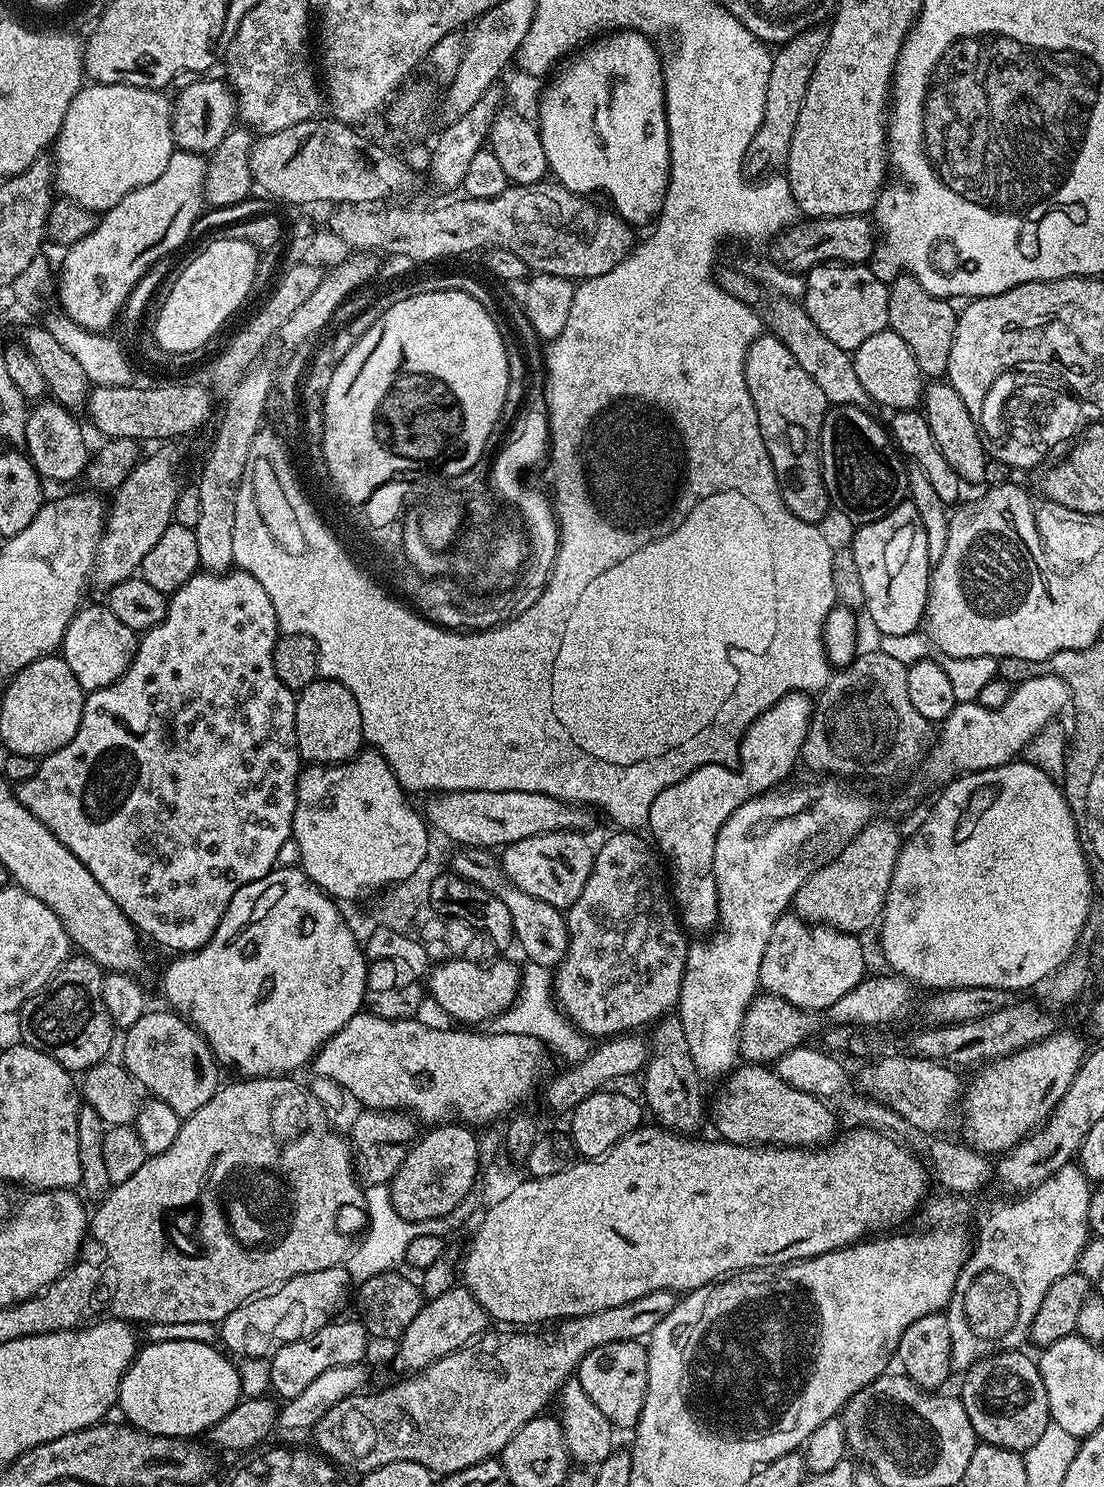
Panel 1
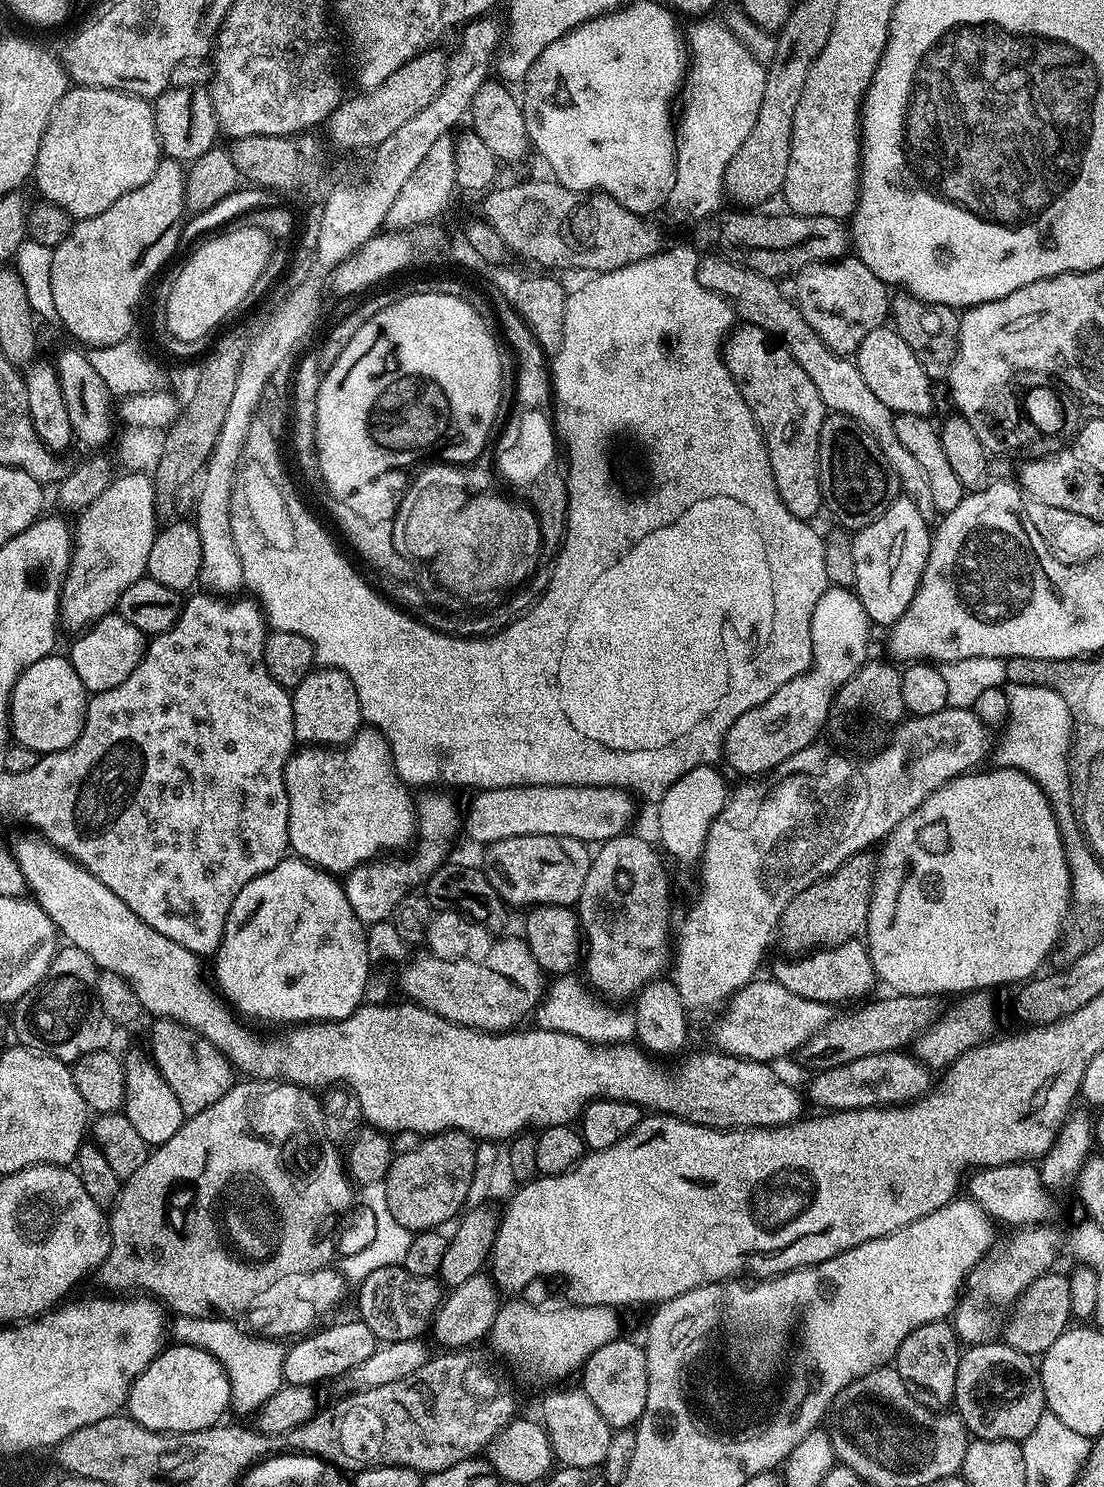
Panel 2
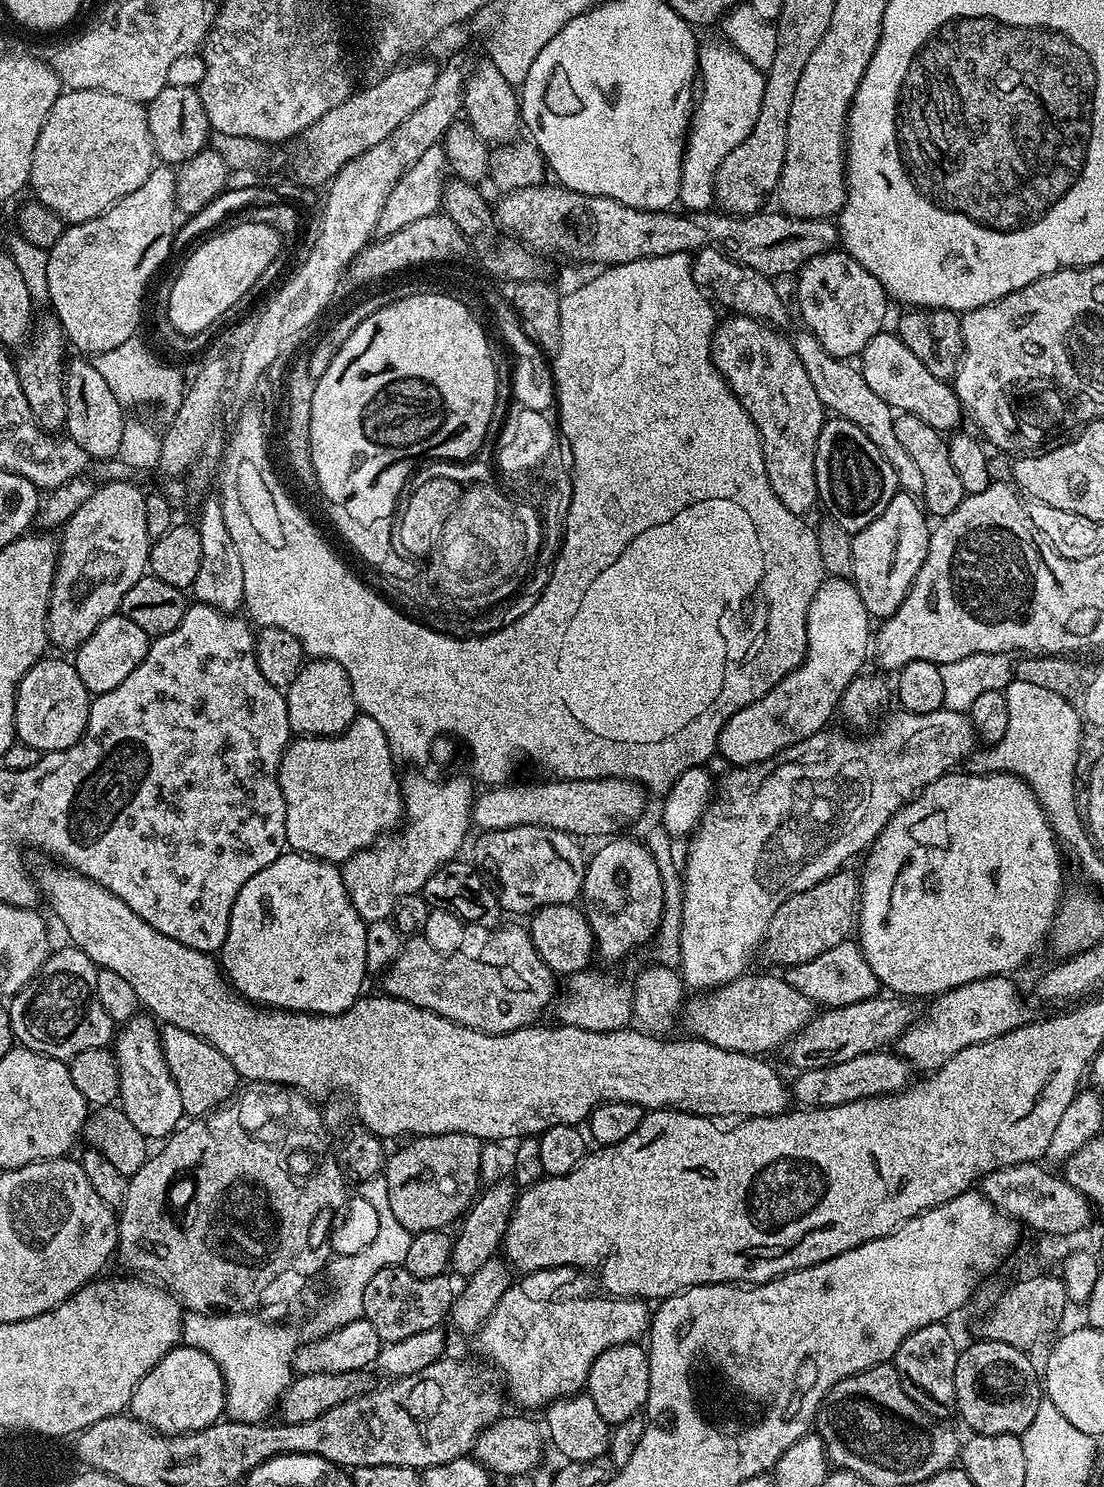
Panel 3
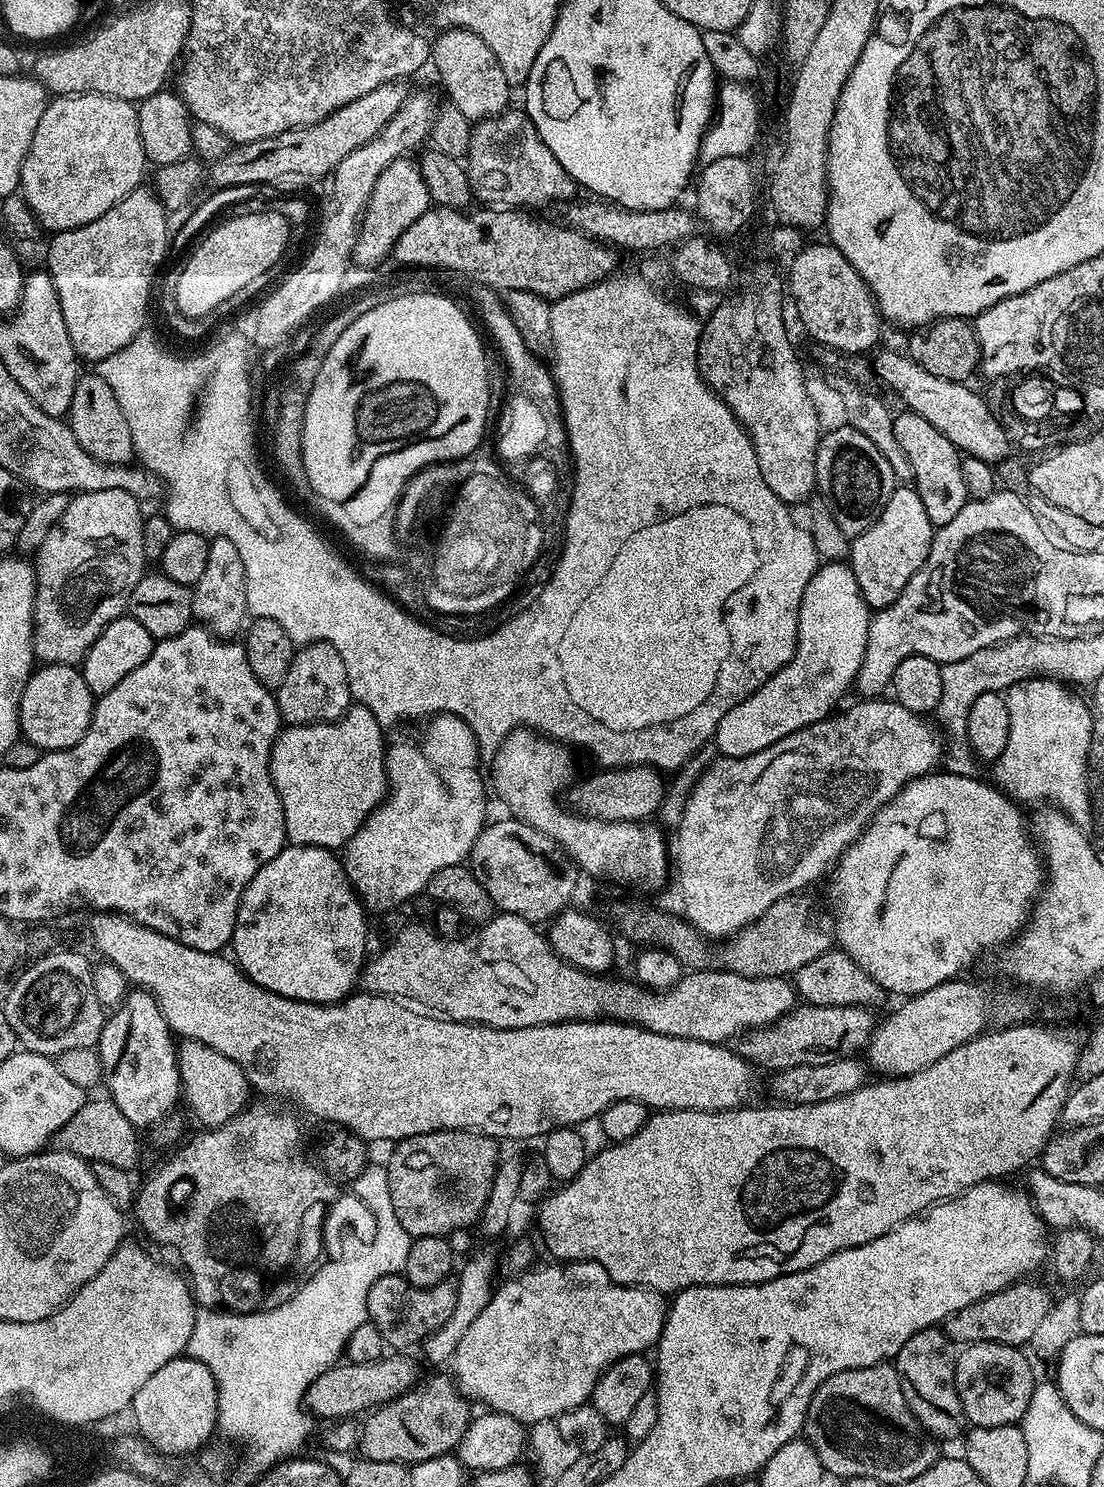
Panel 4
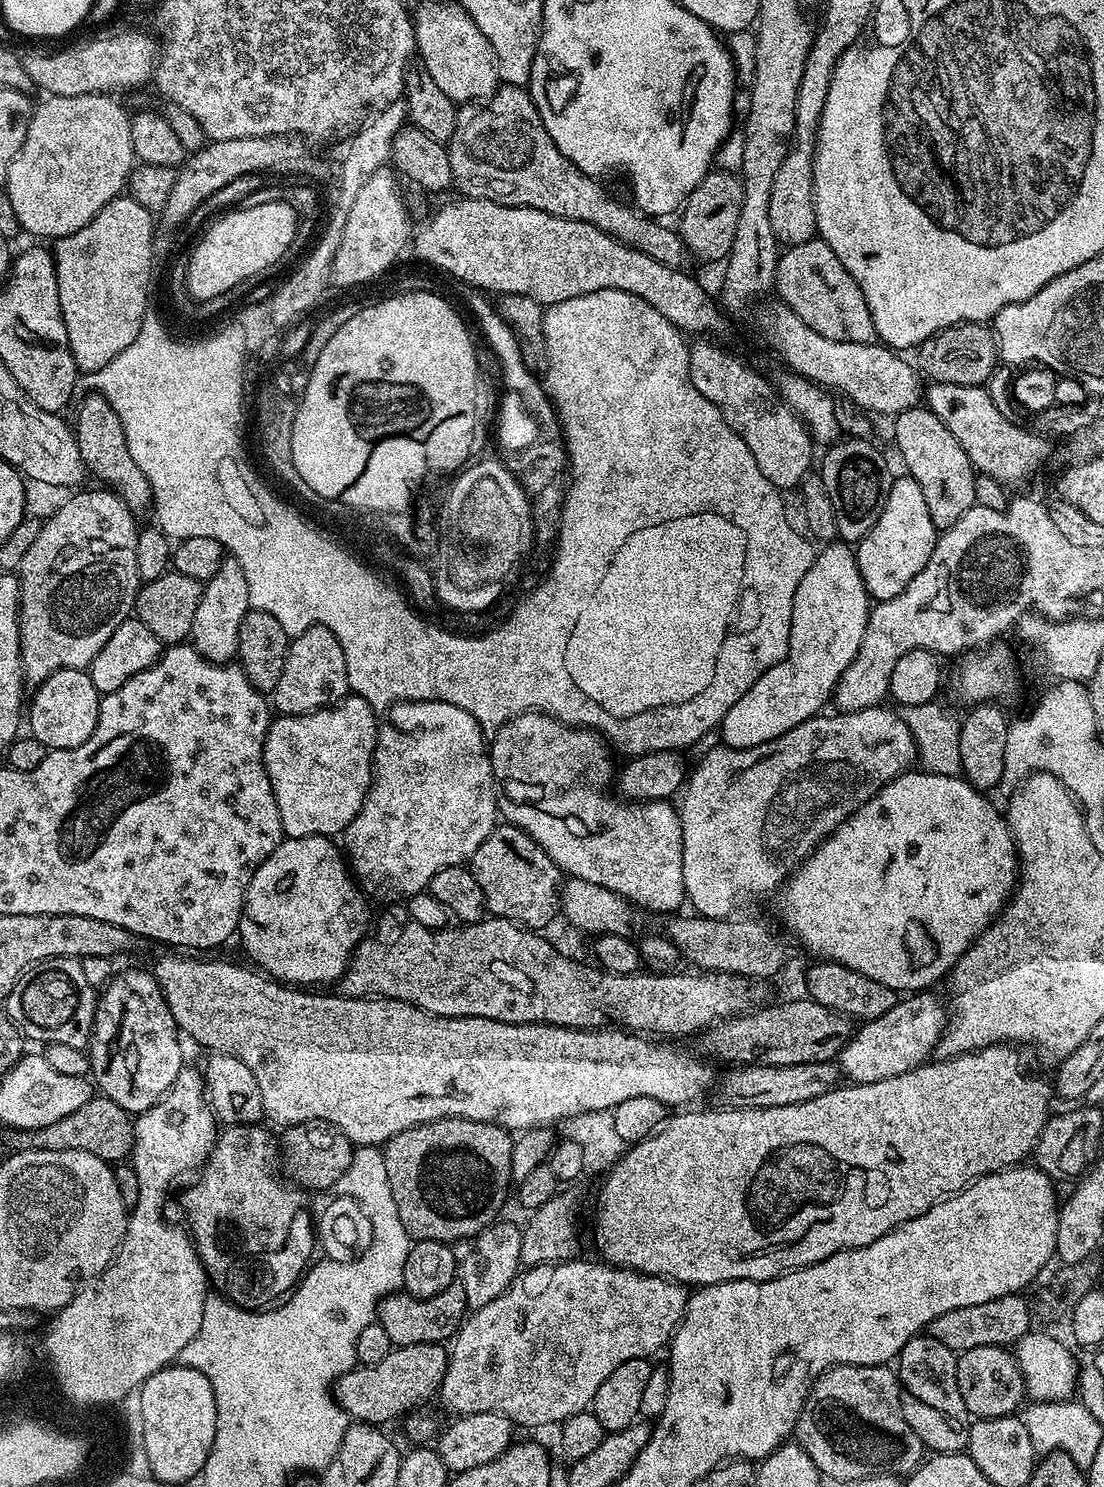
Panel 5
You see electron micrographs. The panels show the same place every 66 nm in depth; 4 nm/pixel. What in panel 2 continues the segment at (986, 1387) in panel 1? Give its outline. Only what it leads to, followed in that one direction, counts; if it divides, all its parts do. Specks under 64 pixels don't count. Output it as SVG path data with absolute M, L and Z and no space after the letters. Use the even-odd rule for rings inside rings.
M1006 1342L973 1344L960 1353L956 1375L955 1411L977 1440L1023 1442L1046 1410L1040 1369L1033 1357L1014 1350Z

